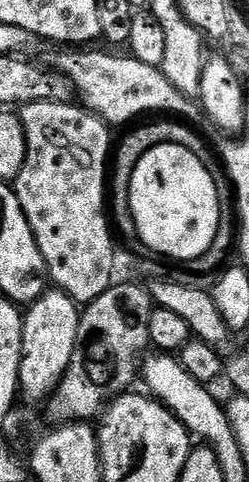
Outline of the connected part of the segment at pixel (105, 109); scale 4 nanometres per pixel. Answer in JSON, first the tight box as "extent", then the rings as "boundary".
{"extent":[56,50,191,126],"boundary":[[[62,50],[58,56],[58,63],[56,63],[56,68],[59,72],[62,72],[63,75],[71,81],[74,86],[74,91],[76,93],[77,99],[80,101],[81,107],[85,108],[88,112],[93,112],[94,115],[98,116],[106,123],[108,126],[115,126],[114,124],[126,124],[129,125],[131,122],[137,121],[139,118],[137,116],[142,116],[145,112],[158,112],[154,114],[178,114],[174,112],[186,112],[190,108],[191,101],[186,95],[183,94],[180,90],[176,90],[176,86],[172,86],[172,82],[168,82],[166,75],[162,73],[161,68],[153,68],[148,66],[144,62],[135,60],[133,56],[129,54],[123,54],[123,56],[109,56],[106,52],[90,52],[94,50]]]}

